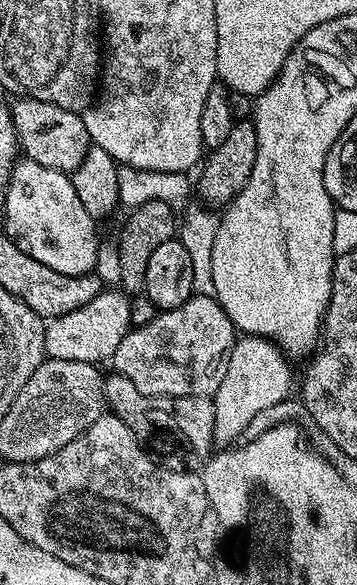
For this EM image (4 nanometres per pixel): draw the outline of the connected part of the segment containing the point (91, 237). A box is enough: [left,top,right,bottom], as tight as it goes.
[23,190,100,274]

